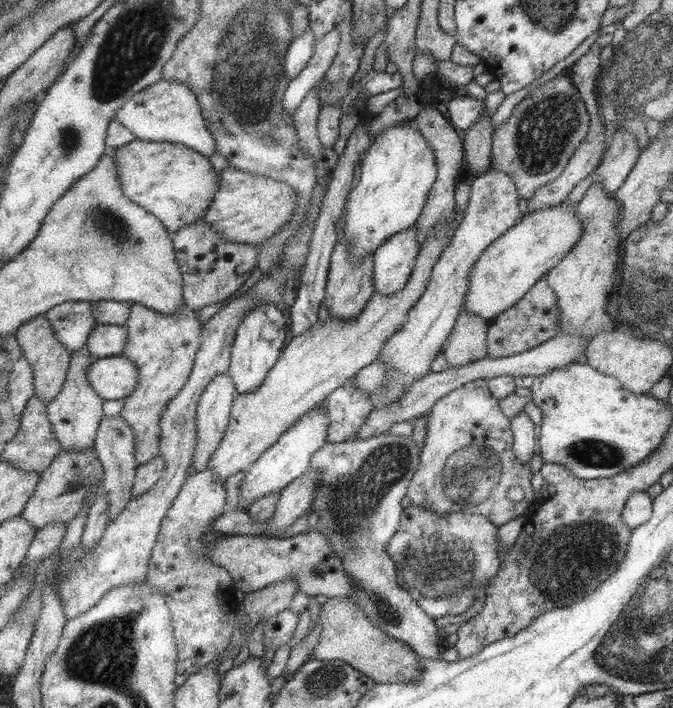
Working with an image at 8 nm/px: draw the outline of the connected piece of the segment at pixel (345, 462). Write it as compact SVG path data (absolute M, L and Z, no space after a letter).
M386 432L369 436L366 439L352 439L338 443L325 441L321 445L321 449L317 449L317 453L313 453L313 457L309 459L308 470L313 470L313 472L321 470L321 475L315 483L317 489L315 489L309 512L315 512L319 516L315 524L315 531L325 536L333 554L337 558L341 558L343 572L347 574L353 588L357 590L353 591L350 596L363 615L383 633L409 646L410 650L413 650L413 653L419 658L432 660L441 657L439 651L442 650L439 648L439 641L442 634L435 626L434 619L427 616L417 606L409 592L401 589L398 581L395 580L397 567L385 551L389 538L397 530L402 512L401 498L406 495L407 485L419 465L419 453L420 449L415 446L411 436L399 436Z

